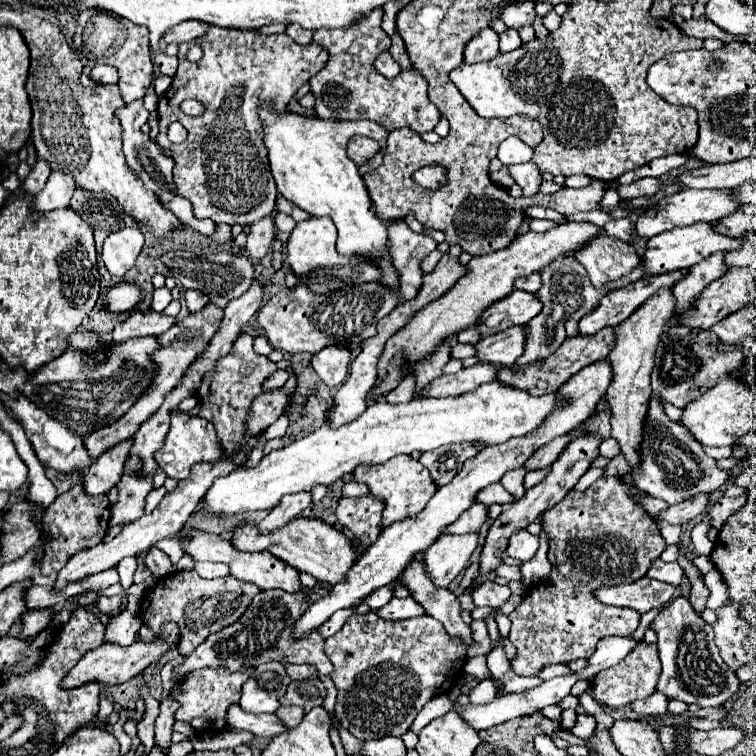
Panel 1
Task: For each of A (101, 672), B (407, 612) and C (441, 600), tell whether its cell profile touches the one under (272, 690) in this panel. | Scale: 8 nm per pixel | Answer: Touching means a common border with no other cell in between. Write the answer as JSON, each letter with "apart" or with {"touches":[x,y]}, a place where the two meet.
{"A":"apart","B":"apart","C":"apart"}

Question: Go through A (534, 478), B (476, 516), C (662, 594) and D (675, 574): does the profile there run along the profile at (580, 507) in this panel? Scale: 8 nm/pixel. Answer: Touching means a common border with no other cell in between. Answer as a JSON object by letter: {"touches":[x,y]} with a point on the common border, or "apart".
{"A":"apart","B":"apart","C":{"touches":[615,605]},"D":{"touches":[651,565]}}

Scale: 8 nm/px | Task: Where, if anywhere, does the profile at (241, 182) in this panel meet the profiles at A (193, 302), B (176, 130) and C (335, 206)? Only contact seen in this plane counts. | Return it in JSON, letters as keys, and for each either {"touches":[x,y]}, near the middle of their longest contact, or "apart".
{"A":"apart","B":{"touches":[185,130]},"C":{"touches":[263,137]}}

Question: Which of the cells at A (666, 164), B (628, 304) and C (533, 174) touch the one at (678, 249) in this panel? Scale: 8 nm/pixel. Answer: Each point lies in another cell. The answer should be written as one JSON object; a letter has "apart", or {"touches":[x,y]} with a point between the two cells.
{"A":"apart","B":{"touches":[666,272]},"C":"apart"}

